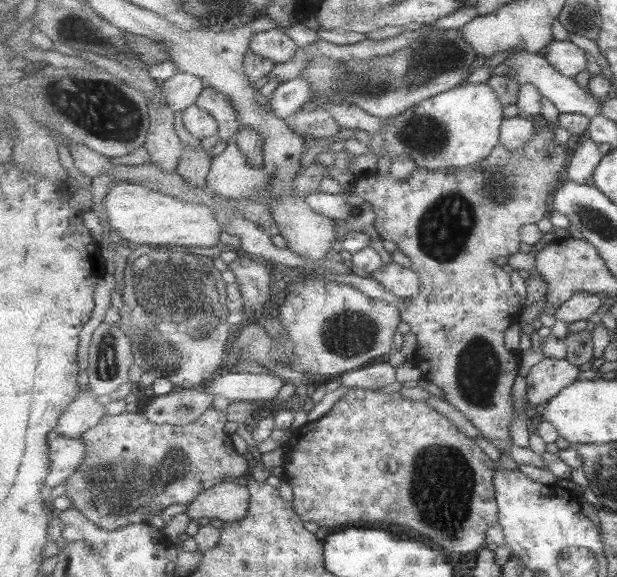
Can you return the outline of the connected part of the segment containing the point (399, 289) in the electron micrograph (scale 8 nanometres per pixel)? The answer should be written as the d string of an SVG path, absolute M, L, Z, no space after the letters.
M395 262L385 263L383 268L376 270L370 276L395 296L415 297L422 289L419 275L410 267L403 267Z

